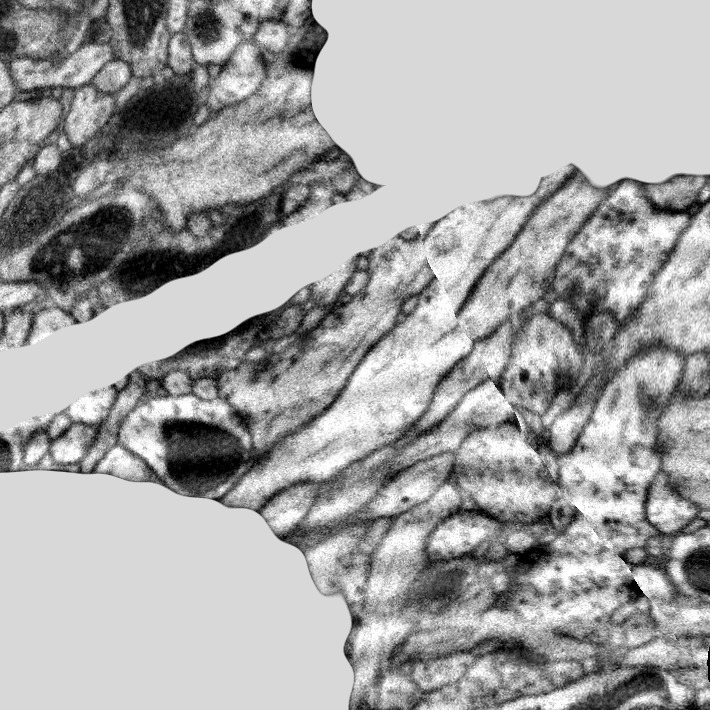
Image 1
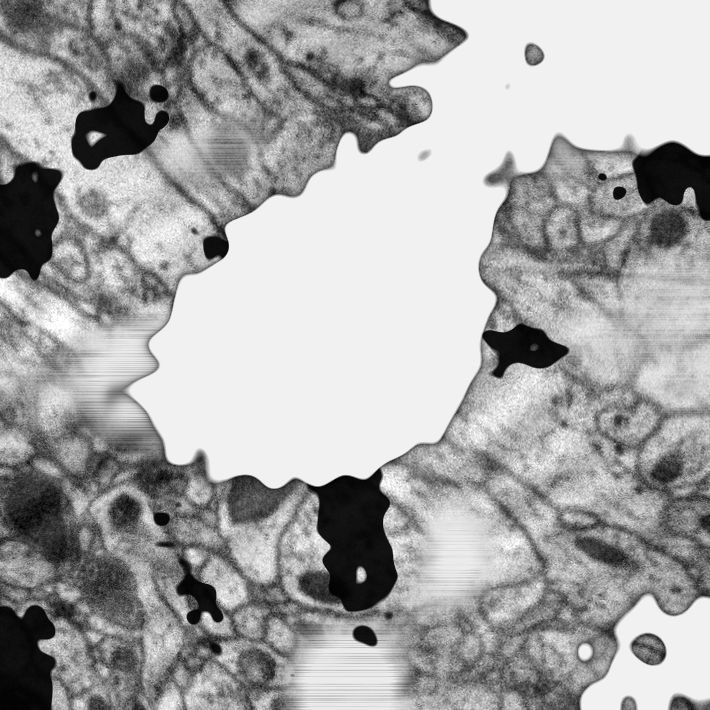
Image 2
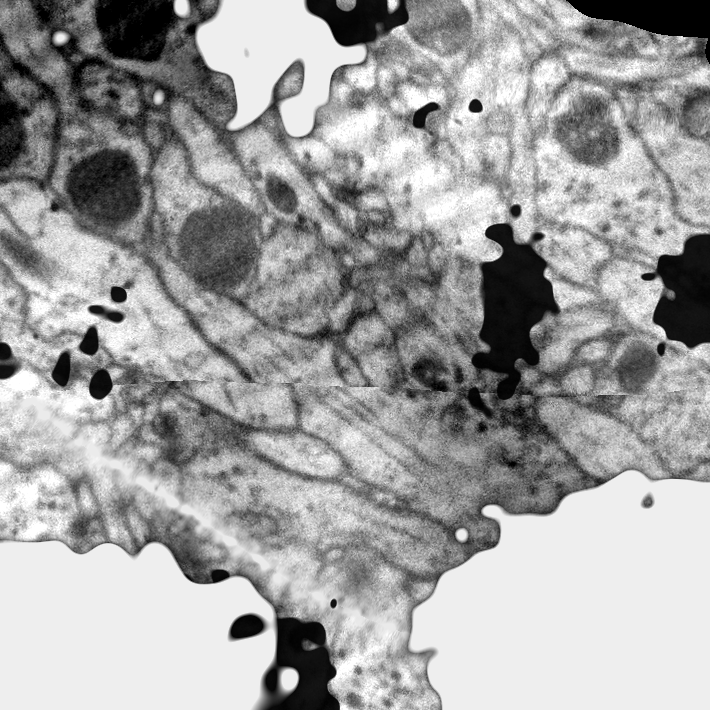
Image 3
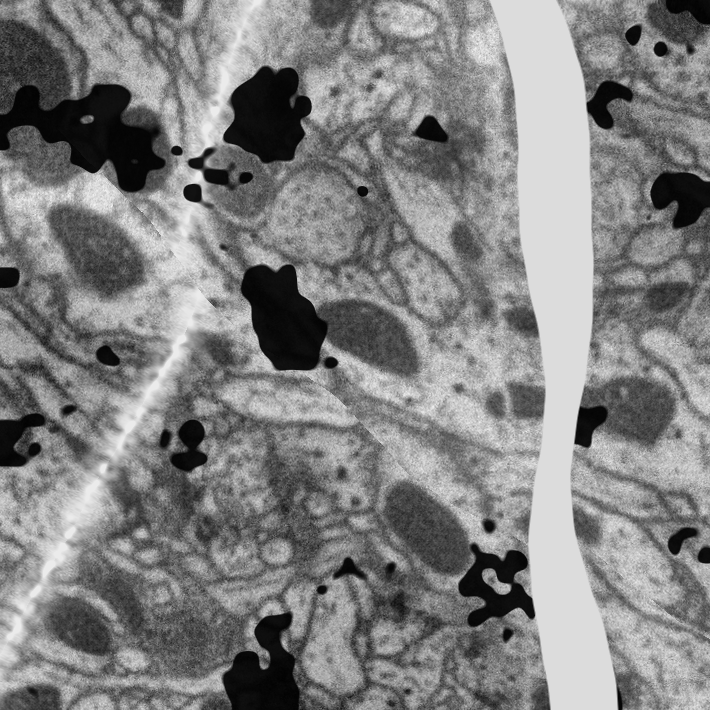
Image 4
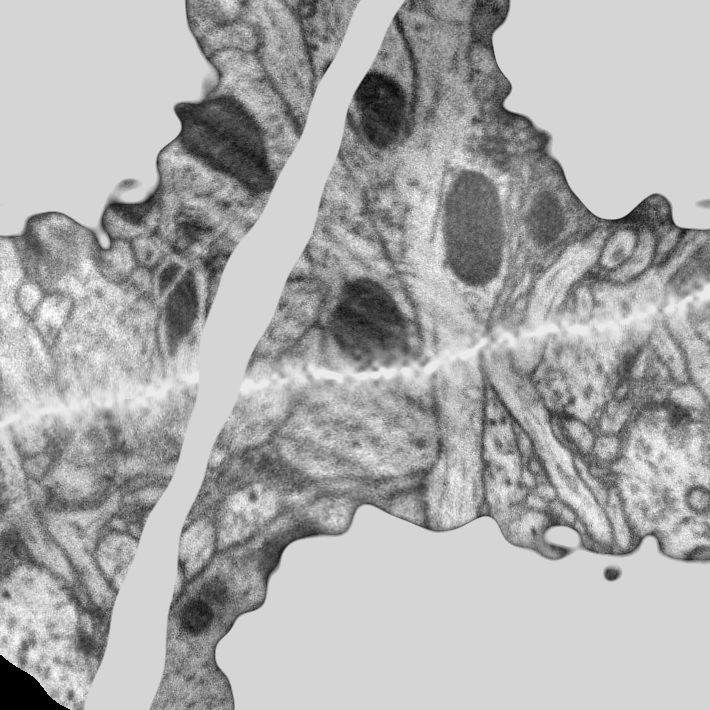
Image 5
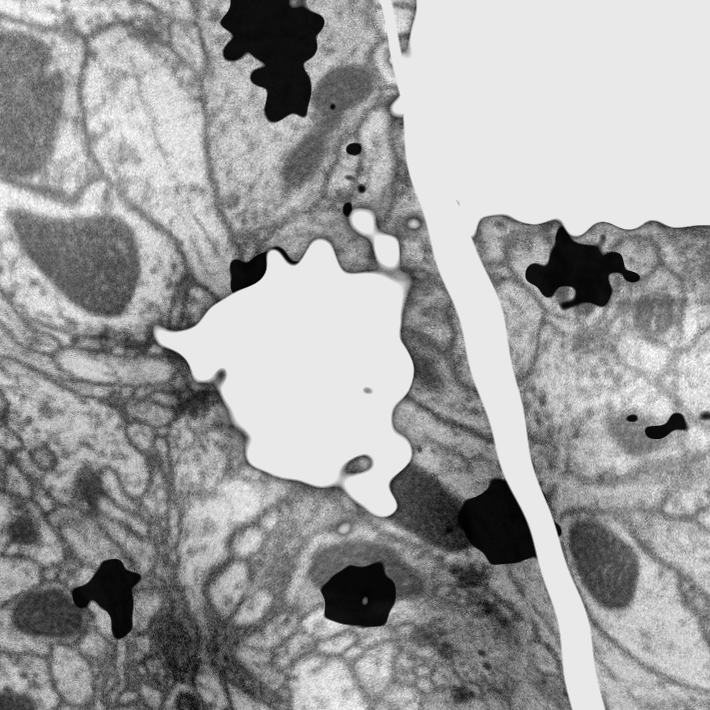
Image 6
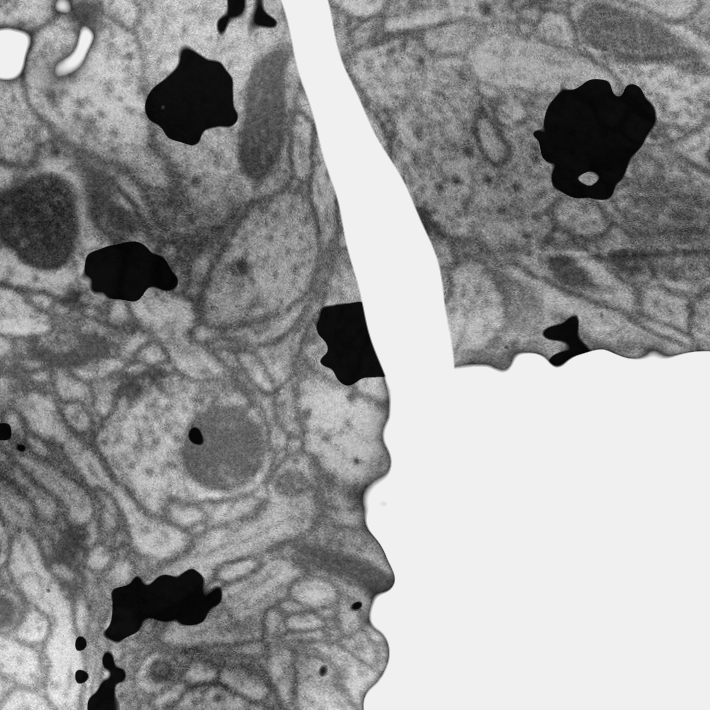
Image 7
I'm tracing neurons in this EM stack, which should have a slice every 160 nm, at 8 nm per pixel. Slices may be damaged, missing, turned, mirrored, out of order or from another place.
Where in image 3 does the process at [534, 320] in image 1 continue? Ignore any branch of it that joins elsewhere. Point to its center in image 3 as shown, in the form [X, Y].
[213, 163]

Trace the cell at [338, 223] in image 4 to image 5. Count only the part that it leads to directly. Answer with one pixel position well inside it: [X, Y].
[358, 429]

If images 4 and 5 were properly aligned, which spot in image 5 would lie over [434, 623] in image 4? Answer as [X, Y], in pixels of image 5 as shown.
[531, 149]

